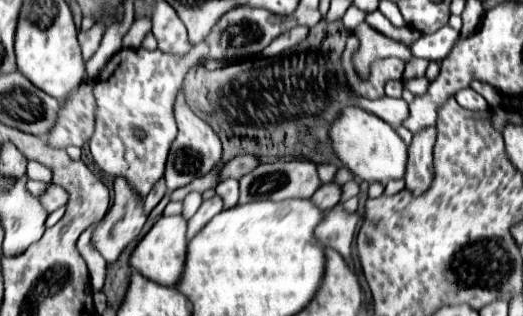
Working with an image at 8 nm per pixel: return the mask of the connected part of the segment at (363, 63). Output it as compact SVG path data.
M361 23L355 29L355 33L359 35L359 41L363 45L363 55L353 55L353 65L355 65L355 71L361 79L365 79L369 75L369 69L377 59L399 57L403 61L409 61L413 57L411 51L403 43L397 43L397 41L381 35L373 27L369 27L367 23Z

